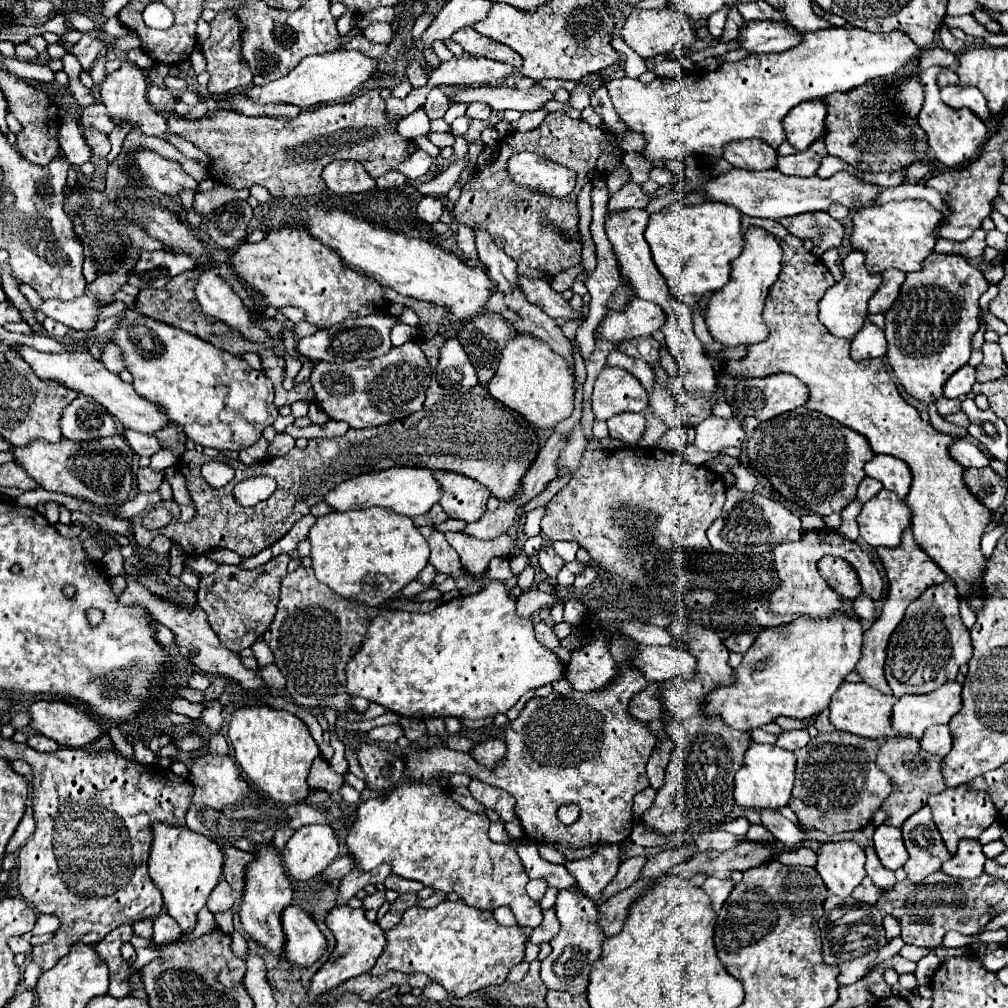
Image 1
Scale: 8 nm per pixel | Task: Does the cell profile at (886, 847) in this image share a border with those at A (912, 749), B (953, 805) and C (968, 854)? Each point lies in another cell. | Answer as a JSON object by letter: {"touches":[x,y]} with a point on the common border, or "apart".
{"A":{"touches":[892,825]},"B":"apart","C":"apart"}

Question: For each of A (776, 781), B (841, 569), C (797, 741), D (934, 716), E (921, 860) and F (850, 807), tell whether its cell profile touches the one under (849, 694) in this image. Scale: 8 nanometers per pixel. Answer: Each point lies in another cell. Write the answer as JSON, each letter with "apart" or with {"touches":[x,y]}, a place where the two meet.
{"A":"apart","B":"apart","C":"apart","D":{"touches":[890,717]},"E":"apart","F":{"touches":[857,734]}}

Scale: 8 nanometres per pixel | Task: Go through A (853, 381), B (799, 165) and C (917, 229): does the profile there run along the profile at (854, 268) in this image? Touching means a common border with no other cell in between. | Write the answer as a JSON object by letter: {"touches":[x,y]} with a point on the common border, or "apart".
{"A":{"touches":[823,322]},"B":"apart","C":{"touches":[864,262]}}

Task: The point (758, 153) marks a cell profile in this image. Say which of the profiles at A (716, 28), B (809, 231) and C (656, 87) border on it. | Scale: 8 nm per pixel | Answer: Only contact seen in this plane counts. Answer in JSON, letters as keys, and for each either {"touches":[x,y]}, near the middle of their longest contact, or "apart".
{"A":"apart","B":"apart","C":{"touches":[748,138]}}

